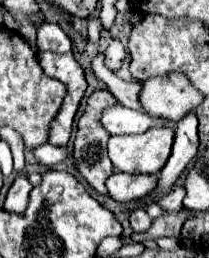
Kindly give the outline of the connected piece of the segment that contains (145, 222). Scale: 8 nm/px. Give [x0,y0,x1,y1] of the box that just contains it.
[129,209,153,233]

